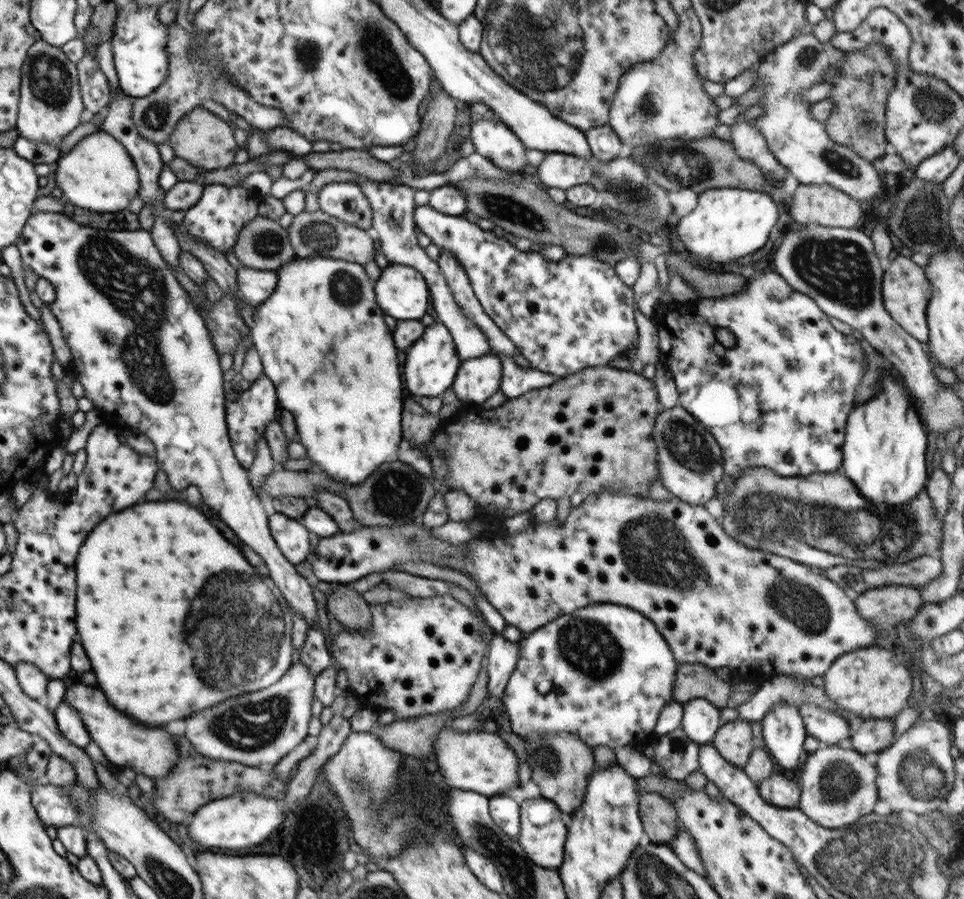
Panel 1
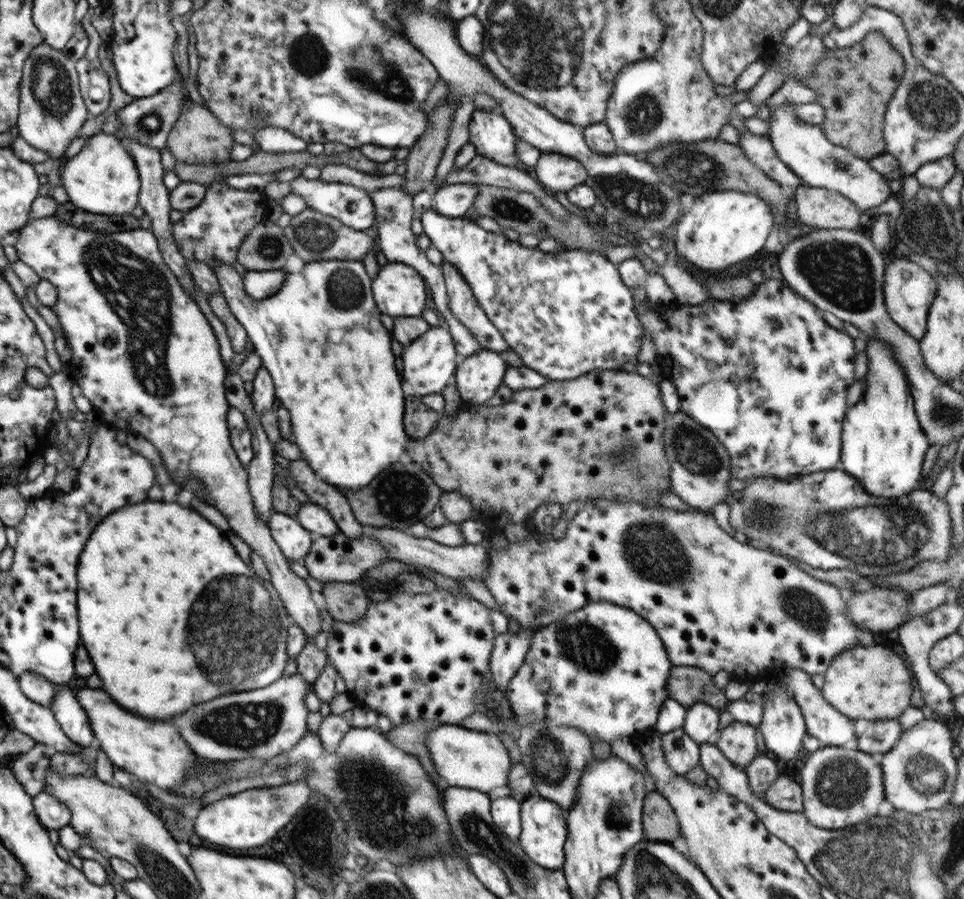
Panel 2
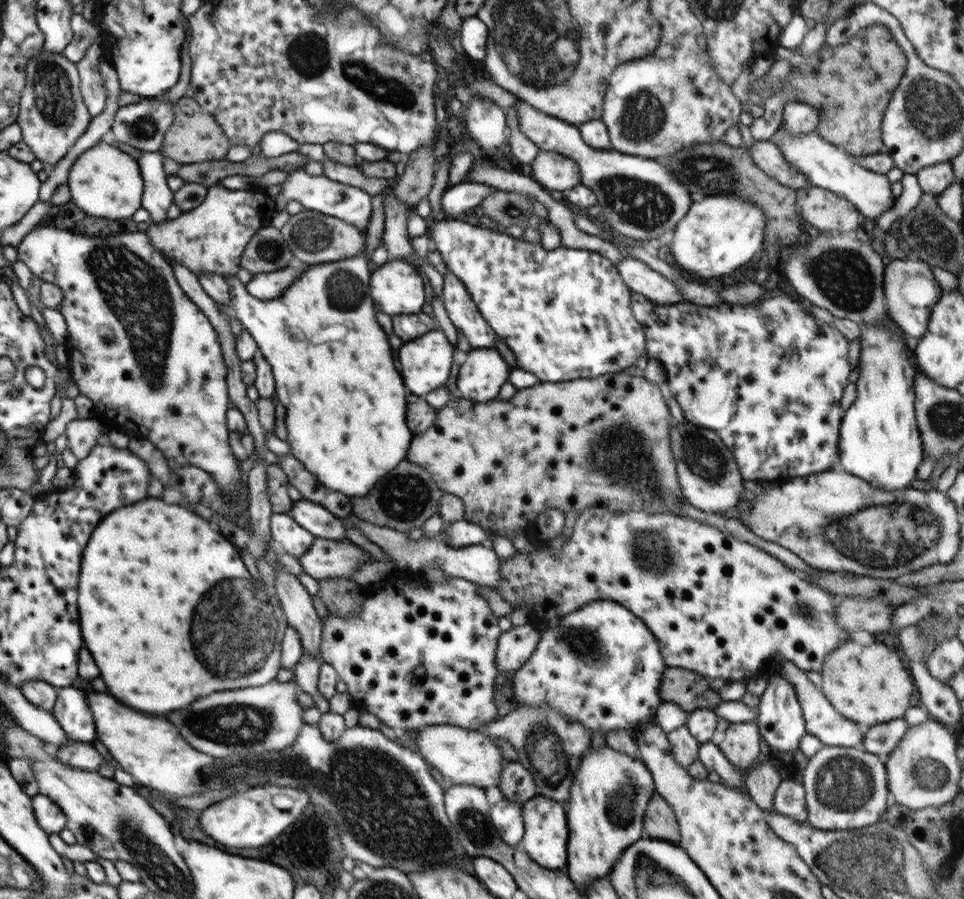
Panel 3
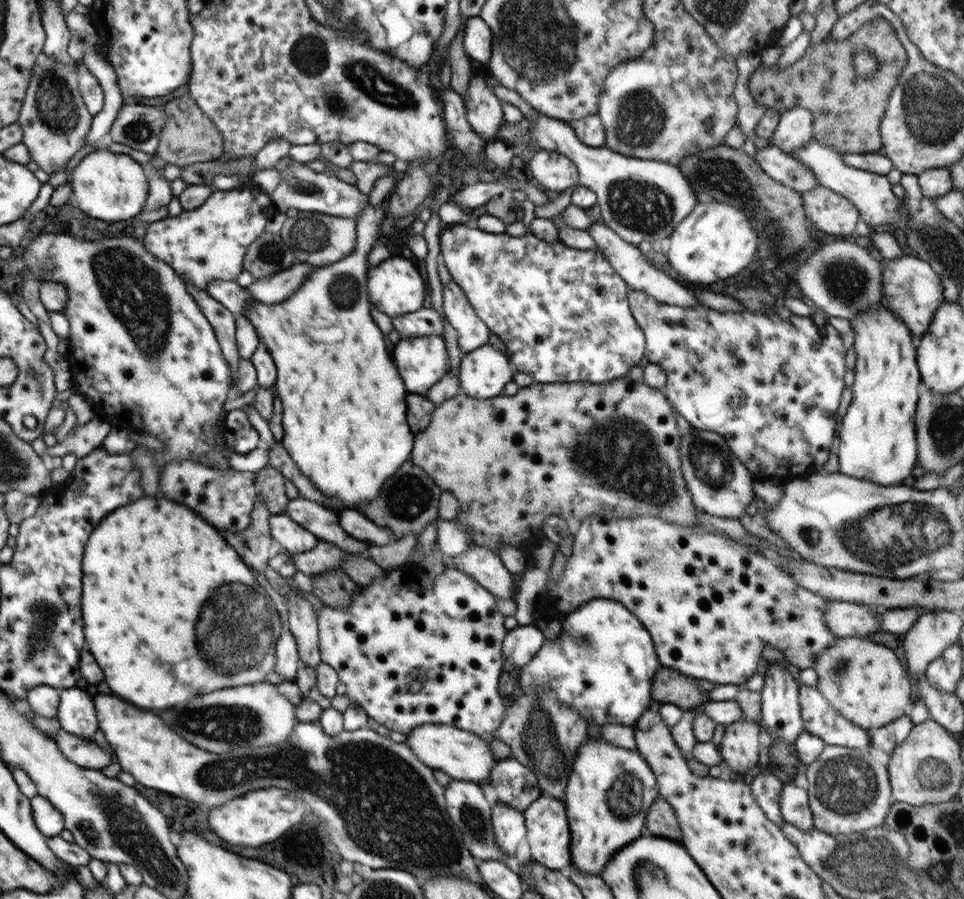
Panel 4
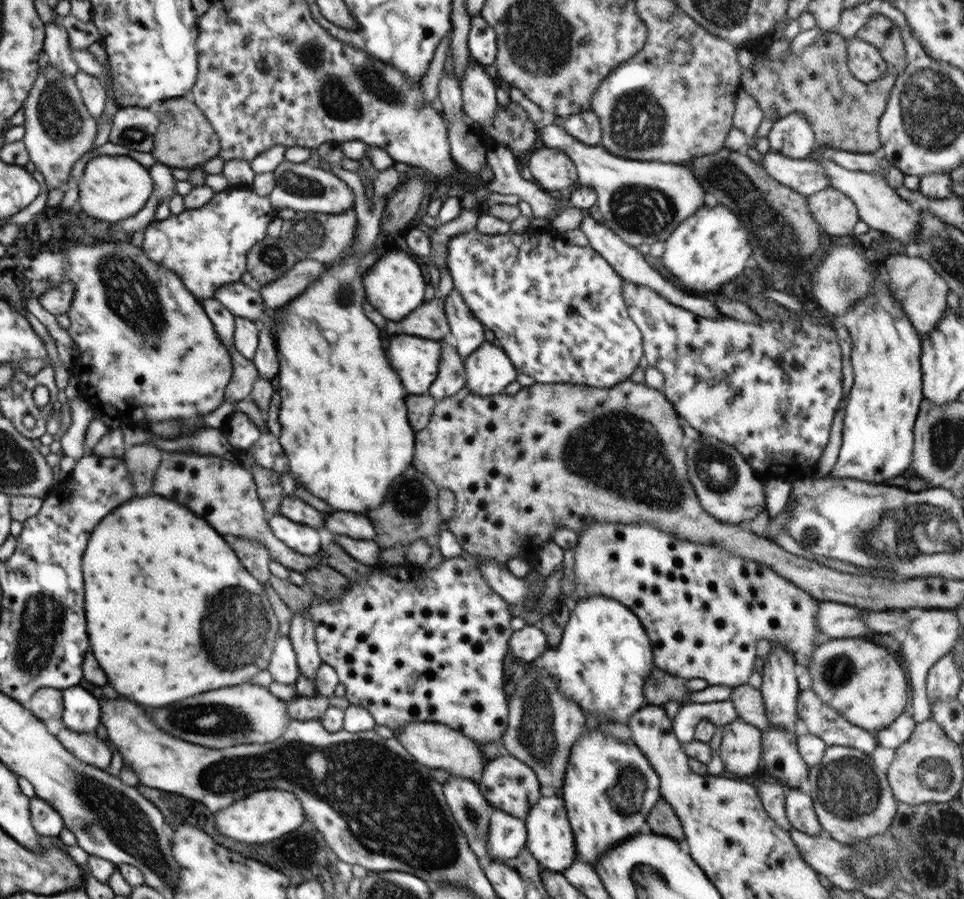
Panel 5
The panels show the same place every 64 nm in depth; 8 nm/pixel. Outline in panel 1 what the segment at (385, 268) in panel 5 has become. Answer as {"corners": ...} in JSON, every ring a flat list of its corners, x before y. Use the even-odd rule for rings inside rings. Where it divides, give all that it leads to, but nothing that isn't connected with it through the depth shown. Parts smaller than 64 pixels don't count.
{"corners":[[391,263,381,270,381,275,374,283,375,299,378,306,388,316,399,320,417,320,428,312,430,291,425,278,413,267,401,263]]}

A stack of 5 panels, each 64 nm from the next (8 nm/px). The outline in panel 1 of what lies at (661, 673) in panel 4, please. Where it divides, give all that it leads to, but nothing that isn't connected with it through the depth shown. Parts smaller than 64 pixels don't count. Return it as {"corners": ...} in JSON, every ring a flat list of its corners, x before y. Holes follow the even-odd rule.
{"corners":[[699,662,679,663,674,677,673,700,683,705,694,698,705,698,722,709,733,700,730,680,722,681,715,673]]}

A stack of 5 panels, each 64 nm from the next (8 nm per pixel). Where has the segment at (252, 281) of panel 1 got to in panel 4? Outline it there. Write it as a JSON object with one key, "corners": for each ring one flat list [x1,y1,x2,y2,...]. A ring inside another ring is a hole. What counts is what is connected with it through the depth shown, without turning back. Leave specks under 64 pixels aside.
{"corners":[[294,262,290,268,282,272,254,279,248,290,258,302,278,304,294,294,314,269,316,267,310,263]]}

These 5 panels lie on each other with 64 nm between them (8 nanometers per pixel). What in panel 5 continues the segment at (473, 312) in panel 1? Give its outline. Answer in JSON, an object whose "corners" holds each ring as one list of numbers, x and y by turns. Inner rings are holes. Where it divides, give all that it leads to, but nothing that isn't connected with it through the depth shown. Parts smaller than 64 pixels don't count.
{"corners":[[452,289,448,297,443,298,445,315,456,338,458,354,465,359,470,356,485,340,482,323,464,302,462,295]]}

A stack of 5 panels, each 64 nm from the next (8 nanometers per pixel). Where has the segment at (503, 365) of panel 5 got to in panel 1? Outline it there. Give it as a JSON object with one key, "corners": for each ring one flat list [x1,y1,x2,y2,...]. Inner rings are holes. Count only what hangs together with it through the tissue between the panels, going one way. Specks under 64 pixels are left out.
{"corners":[[488,353,462,360,454,379,453,391,464,408,481,406,500,389,502,355]]}

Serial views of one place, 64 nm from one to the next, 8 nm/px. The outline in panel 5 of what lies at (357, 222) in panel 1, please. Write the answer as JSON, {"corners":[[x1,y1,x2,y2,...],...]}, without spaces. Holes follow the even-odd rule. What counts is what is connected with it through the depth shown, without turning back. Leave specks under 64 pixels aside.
{"corners":[[284,159,273,170,275,185,269,194,272,206,277,210,292,208,295,212,319,212,338,214,354,209,355,194,350,186,331,171,322,169,317,163,304,161,293,163]]}

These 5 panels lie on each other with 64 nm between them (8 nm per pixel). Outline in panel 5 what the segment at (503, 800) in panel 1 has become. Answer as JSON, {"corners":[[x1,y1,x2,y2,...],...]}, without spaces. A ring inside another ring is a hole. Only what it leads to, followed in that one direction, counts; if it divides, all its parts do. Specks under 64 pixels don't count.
{"corners":[[492,809,486,846,492,861,512,865,526,842,524,820,503,810]]}

